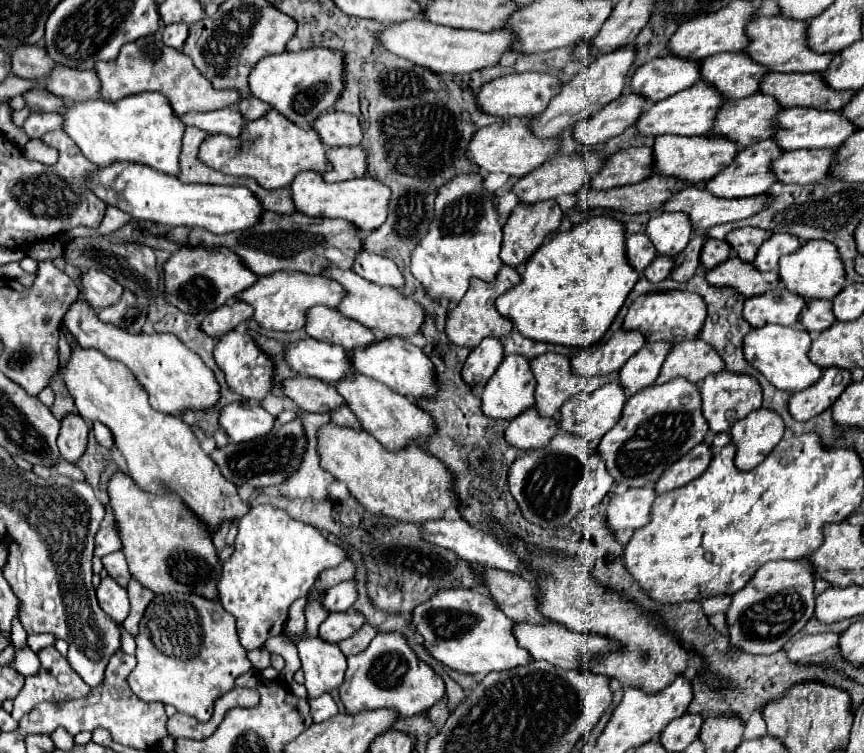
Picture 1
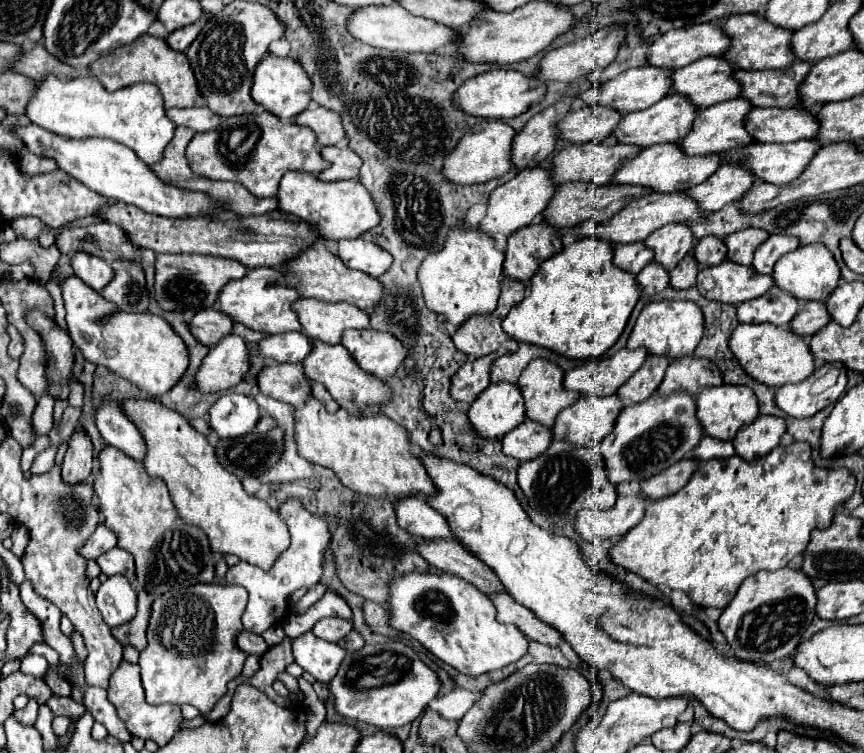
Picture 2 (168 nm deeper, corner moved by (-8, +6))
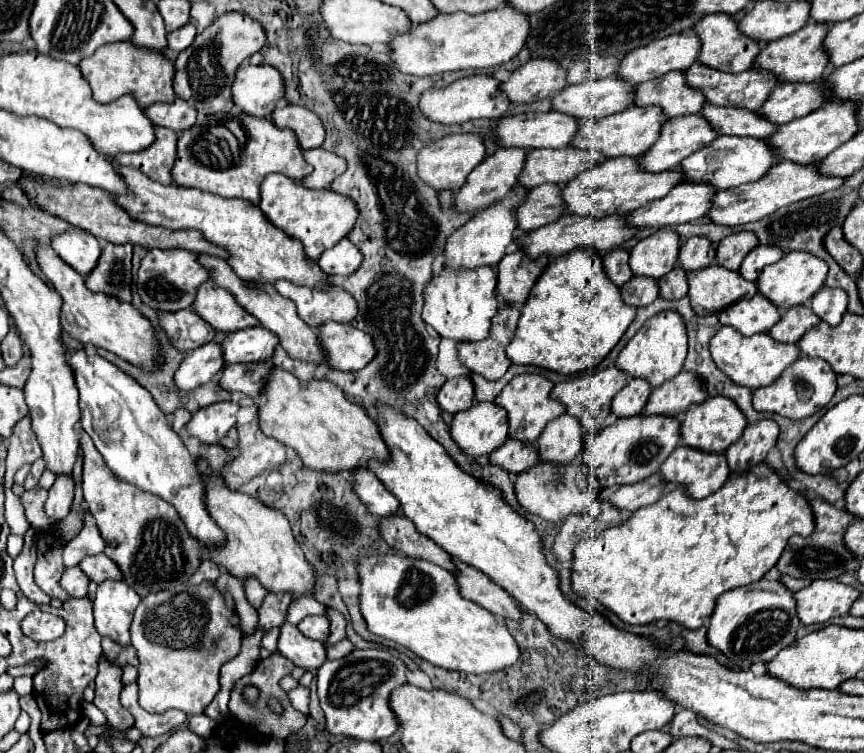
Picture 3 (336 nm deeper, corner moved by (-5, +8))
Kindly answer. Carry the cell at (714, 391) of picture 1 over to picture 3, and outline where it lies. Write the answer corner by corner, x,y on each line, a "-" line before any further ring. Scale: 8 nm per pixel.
713,396
713,398
707,398
703,404
693,404
685,412
679,432
681,432
681,440
685,446
697,448
703,452
711,452
711,454
721,454
727,450
727,446
731,446
735,440
739,440
745,426
747,426
747,420
745,420
743,412
737,410
737,404
733,404
733,400
729,400
725,396

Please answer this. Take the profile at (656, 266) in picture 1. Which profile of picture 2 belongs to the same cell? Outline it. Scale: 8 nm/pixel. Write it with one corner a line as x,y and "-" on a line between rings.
650,262
648,266
644,266
644,270
636,276
642,292
646,294
656,294
656,292
662,292
668,282
670,282
670,274
666,268
660,268
660,264
654,264

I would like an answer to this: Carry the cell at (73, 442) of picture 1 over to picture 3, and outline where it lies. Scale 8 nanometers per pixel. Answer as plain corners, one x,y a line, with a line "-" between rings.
59,476
53,484
53,488
49,490
49,498
45,502
45,512
49,518
53,520
63,520
69,514
71,502
73,502
73,488
75,482
69,476

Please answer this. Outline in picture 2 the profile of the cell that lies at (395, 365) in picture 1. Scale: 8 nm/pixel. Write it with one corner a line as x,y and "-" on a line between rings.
372,328
346,330
342,336
342,346
348,348
360,368
382,380
396,374
408,354
402,340
396,340
390,332
376,332

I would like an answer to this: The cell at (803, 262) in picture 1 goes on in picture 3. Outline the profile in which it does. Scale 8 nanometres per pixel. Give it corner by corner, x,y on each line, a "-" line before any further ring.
789,252
779,262
765,266
765,270
757,278
757,290
761,296
765,296
769,302
773,302
779,310
787,310
799,304
807,304
813,294
825,284
827,278
827,264
807,252

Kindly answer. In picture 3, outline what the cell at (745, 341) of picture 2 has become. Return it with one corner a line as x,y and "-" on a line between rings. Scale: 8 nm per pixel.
721,326
721,330
709,340
709,350
711,350
711,358
717,364
717,368
725,376
729,376
731,382
735,382
737,386
751,388
751,390
773,384
779,378
779,374
789,364
793,364
799,356
799,350
795,344
775,342
769,334
743,336
741,332
733,330
731,326

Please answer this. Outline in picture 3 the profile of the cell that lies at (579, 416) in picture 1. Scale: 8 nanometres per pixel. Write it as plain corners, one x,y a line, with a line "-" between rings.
563,414
545,426
537,440
537,454
541,462
575,462
583,450
583,428
577,418

